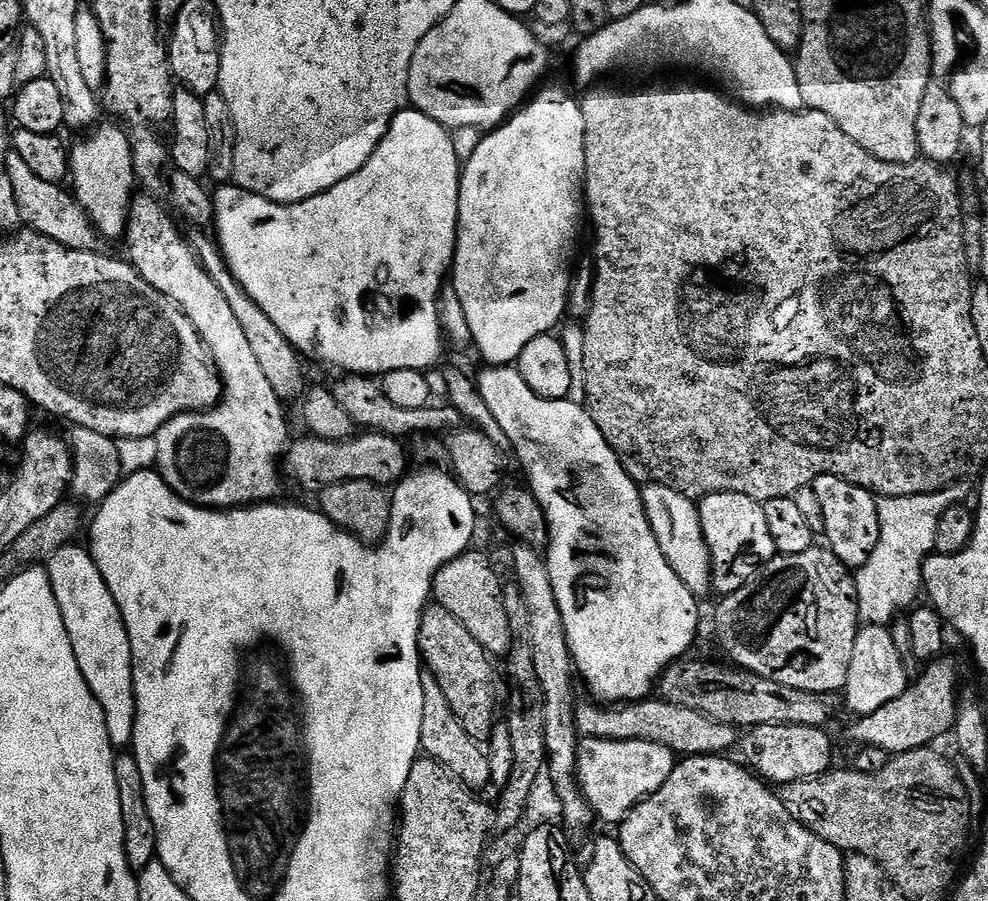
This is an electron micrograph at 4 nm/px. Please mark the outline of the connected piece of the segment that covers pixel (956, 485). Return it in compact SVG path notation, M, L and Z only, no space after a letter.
M959 480L930 494L877 499L878 546L874 546L874 554L854 572L858 610L864 624L888 626L917 603L916 595L921 595L924 586L924 562L936 552L938 518L942 518L950 506L969 499L968 486L968 480Z

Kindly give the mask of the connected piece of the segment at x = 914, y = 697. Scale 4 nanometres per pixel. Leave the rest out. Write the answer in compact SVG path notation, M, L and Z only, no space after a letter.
M937 658L923 669L919 678L911 681L908 689L894 698L894 702L886 702L882 710L874 710L868 716L853 719L848 728L848 736L856 746L878 746L890 754L907 754L920 748L935 745L939 736L953 731L956 726L956 668L945 658Z

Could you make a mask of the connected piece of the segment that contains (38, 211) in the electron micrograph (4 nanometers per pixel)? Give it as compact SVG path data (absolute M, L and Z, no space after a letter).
M14 150L8 154L8 173L10 183L14 185L14 198L18 198L21 221L31 231L40 232L46 238L74 250L94 252L101 247L100 233L92 225L92 219L82 210L71 191L58 184L42 182L42 178L38 178L38 174L34 174L34 170L30 170L30 166L26 166L26 162L22 162L22 158Z

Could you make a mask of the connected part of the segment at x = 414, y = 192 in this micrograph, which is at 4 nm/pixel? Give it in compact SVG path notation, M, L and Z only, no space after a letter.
M415 110L399 112L390 122L390 130L378 142L372 157L350 178L330 186L314 198L306 198L297 204L279 204L270 202L245 188L236 187L235 183L224 182L215 190L212 197L213 214L216 228L215 243L234 278L258 302L262 314L282 330L282 334L296 347L301 357L309 361L317 360L320 364L329 364L337 368L340 374L379 377L385 372L394 370L427 370L435 369L440 363L440 355L446 352L446 341L439 324L438 306L440 289L446 283L453 260L456 259L456 230L460 226L460 174L462 161L454 154L452 132L439 124L434 118Z

